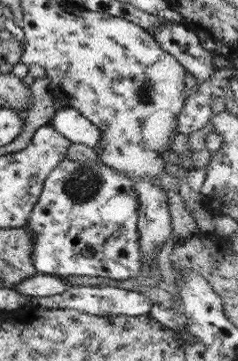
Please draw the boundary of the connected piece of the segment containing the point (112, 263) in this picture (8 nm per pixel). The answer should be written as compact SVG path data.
M61 159L45 178L37 202L31 207L24 228L30 230L30 261L36 274L58 276L101 276L113 280L136 277L142 268L137 232L138 198L132 182L121 178L99 161Z

